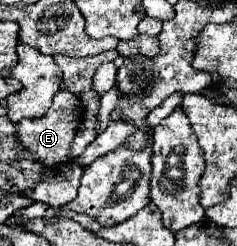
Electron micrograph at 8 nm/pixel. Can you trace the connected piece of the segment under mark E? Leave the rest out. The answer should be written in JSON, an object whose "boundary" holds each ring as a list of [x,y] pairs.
{"boundary":[[[58,92],[54,96],[54,102],[50,110],[40,116],[40,118],[26,118],[20,124],[16,124],[16,134],[26,150],[30,150],[44,166],[54,166],[66,160],[70,144],[80,128],[80,118],[82,118],[82,106],[80,100],[70,94],[70,92]]]}

